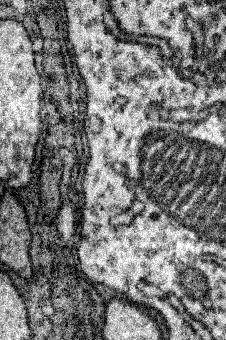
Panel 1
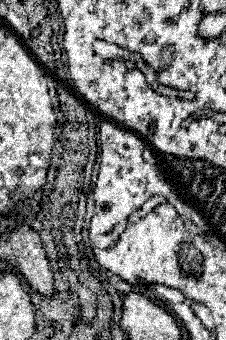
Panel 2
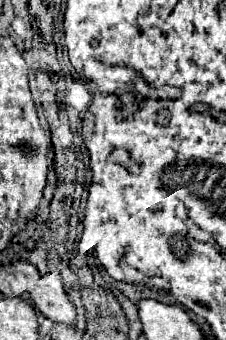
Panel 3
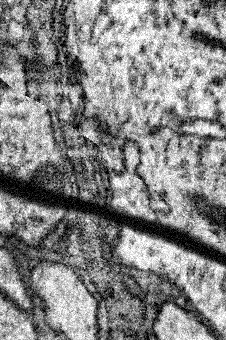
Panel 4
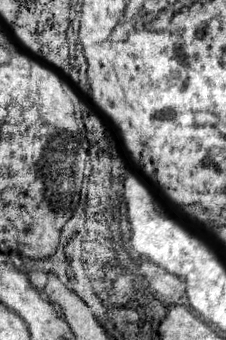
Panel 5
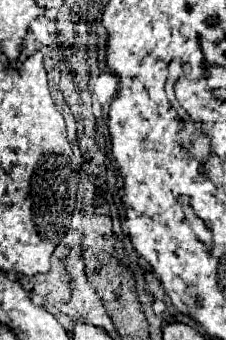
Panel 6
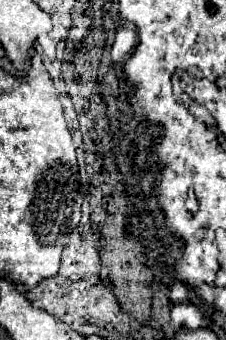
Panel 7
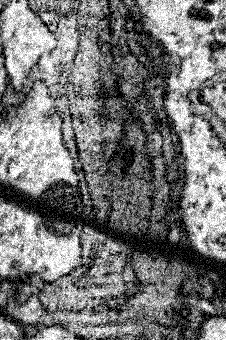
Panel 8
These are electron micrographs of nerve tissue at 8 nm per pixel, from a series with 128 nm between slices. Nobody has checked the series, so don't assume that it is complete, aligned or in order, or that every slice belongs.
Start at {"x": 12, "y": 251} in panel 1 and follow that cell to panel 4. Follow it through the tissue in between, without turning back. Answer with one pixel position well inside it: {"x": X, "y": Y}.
{"x": 69, "y": 307}

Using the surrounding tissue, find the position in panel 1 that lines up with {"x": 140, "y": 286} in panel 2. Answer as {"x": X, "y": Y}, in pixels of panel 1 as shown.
{"x": 134, "y": 295}

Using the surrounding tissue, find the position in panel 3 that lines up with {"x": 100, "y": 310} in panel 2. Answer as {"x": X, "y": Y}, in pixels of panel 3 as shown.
{"x": 101, "y": 316}

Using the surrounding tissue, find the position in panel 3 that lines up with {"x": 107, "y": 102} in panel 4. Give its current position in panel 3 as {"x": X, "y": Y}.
{"x": 114, "y": 96}

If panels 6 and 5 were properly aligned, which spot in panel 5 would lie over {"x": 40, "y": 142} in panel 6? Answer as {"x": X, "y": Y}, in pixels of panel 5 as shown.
{"x": 54, "y": 130}

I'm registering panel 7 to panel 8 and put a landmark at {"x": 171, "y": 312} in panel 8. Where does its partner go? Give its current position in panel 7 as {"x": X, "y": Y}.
{"x": 162, "y": 331}

